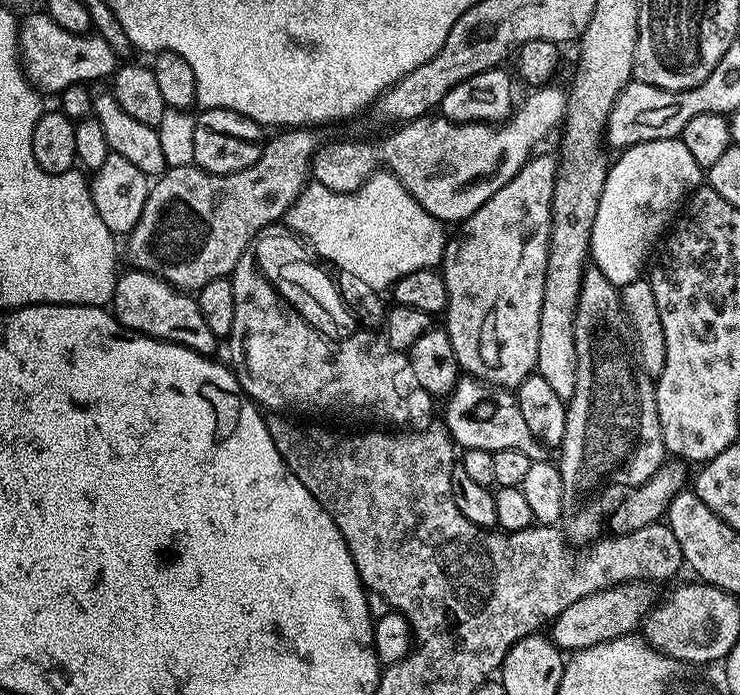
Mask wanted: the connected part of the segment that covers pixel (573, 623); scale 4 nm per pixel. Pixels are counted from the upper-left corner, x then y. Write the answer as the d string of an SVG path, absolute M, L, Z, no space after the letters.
M648 582L616 584L586 598L578 598L571 606L566 606L557 614L550 625L550 639L557 648L571 654L584 648L606 644L614 638L633 635L641 627L642 621L657 603L658 596L652 593L653 585Z

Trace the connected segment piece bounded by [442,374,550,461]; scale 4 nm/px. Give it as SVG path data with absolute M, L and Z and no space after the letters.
M461 375L446 397L442 423L448 427L452 440L461 449L477 448L494 453L498 450L522 450L526 458L547 460L550 452L540 440L530 434L530 425L522 418L522 410L516 405L515 395L506 388L493 388L474 376Z

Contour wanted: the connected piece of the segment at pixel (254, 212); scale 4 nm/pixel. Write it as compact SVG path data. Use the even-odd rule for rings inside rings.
M304 126L277 131L277 136L265 143L258 162L234 174L223 176L206 172L197 168L195 163L177 168L169 167L149 187L146 206L142 208L142 218L138 218L138 226L127 237L131 267L167 280L172 287L189 294L206 286L206 282L231 277L249 244L269 226L275 225L272 224L275 220L283 221L290 206L294 206L294 202L308 187L312 176L312 160L318 151L316 136L312 132L315 131Z

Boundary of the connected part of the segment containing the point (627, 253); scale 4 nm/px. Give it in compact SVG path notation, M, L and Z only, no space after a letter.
M680 138L642 142L623 149L617 156L620 157L611 161L606 186L602 186L602 202L598 202L598 214L594 214L590 260L594 267L602 270L602 274L606 274L606 278L610 278L610 282L619 290L630 282L641 279L643 272L640 271L643 270L652 247L656 243L656 247L661 243L662 237L677 219L689 195L701 187L702 170L698 162L694 162L690 150L686 150L683 139Z

